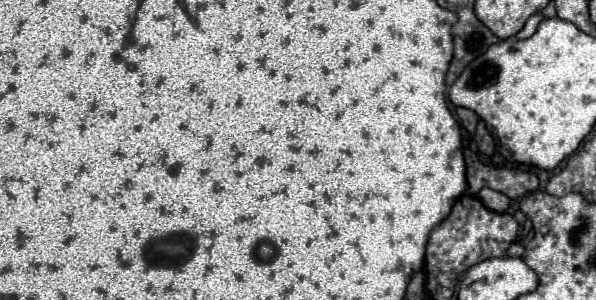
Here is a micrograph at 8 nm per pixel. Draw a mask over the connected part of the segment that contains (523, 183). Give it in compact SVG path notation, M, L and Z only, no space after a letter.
M468 145L464 146L463 155L470 195L478 195L480 189L490 187L514 200L538 189L539 180L534 173L484 164Z

